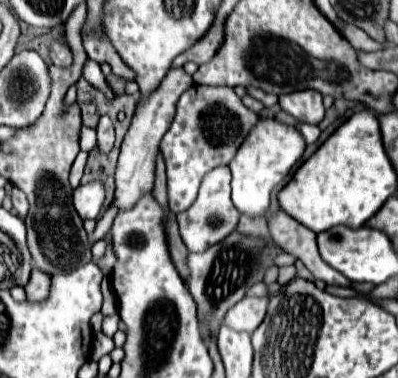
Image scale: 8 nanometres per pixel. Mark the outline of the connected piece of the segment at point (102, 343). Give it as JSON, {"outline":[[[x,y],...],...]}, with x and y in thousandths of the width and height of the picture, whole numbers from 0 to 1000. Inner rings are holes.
{"outline":[[[246,878],[241,889],[236,889],[236,910],[231,910],[231,937],[226,937],[226,947],[236,952],[236,958],[246,958],[261,937],[276,937],[286,926],[286,899],[276,894],[276,889],[266,889],[261,878]]]}

